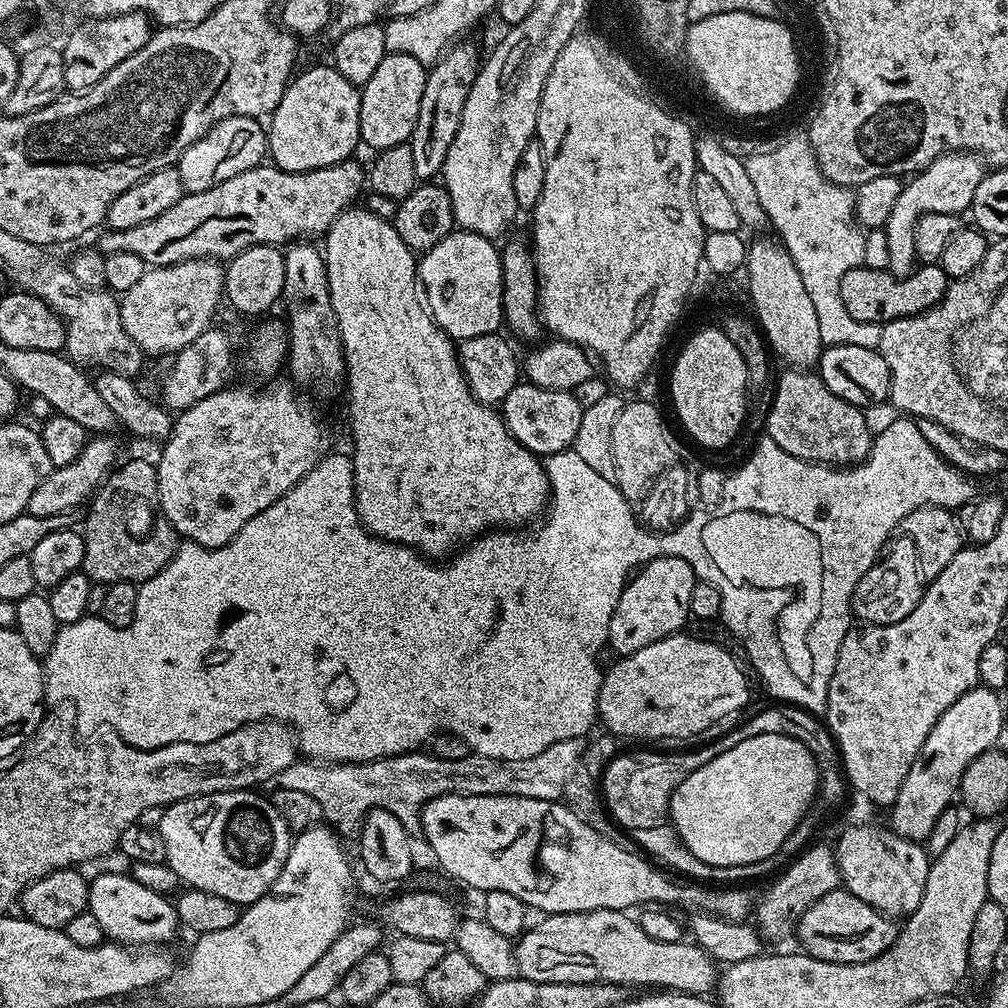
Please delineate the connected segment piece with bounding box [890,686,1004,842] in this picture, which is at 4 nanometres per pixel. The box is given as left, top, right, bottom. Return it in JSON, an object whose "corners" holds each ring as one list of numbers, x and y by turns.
{"corners":[[977,686,971,688,930,730,922,750,918,750,918,758,914,758,914,766,910,766,910,774,902,781,902,790,898,790,898,798,890,805,892,821,890,827,902,838,917,842,927,841,930,830,941,823,940,815,948,808,948,803,957,799,962,776,970,762,984,751,997,747,996,739,1004,728,1004,704,1000,701,999,691]]}

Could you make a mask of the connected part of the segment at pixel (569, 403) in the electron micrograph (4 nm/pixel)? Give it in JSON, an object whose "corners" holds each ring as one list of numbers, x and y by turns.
{"corners":[[518,382,502,401,504,425,518,443,541,458,569,451,578,437,578,428,585,409,578,397,576,392,542,390,542,386]]}

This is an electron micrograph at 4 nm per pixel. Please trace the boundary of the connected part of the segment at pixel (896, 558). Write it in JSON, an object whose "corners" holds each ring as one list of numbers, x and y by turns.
{"corners":[[903,538,897,540,896,545,893,543,887,549,888,556,887,552,881,555,872,568,866,570,866,574,858,582,858,586,854,586,852,614,857,621,863,622,865,625,902,622,902,618,906,618,906,614,910,614,910,610,914,610,914,606,918,606,920,596,926,587,916,561,914,542]]}

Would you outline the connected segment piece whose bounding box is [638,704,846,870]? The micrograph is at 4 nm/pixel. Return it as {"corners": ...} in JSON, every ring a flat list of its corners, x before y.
{"corners":[[774,704,771,705,772,708,766,708,754,716,750,717,746,722,742,723,740,726,736,727,734,730,718,737,716,740,712,741,710,744,698,749,690,750,676,750,676,760,668,760,668,750,658,750,658,752,651,752,648,748,639,749,640,760,644,760,644,764,696,764,696,767,706,765,711,759,716,758,718,754,722,754,725,750,730,750,731,747,738,746,739,743,744,742,747,738,756,737,758,734,782,734,786,737,793,737,795,740,802,742,810,750,812,756,815,758,816,771,817,771,817,787,815,798,812,800,811,805,803,814,803,818,799,820,798,826,790,832,788,838,785,842,782,842,782,846,779,847,770,858,769,863,773,869,781,869,787,865,789,858,795,857,800,851,803,851,809,845,809,842,814,838,812,837,814,832,827,820,828,816,841,804,844,798,844,788,846,789,846,780,842,773,842,768,839,759,839,749,836,746,835,740,833,739,831,732,827,727,819,720,813,713,809,712,807,709,801,707,796,707,793,705,785,704]]}

